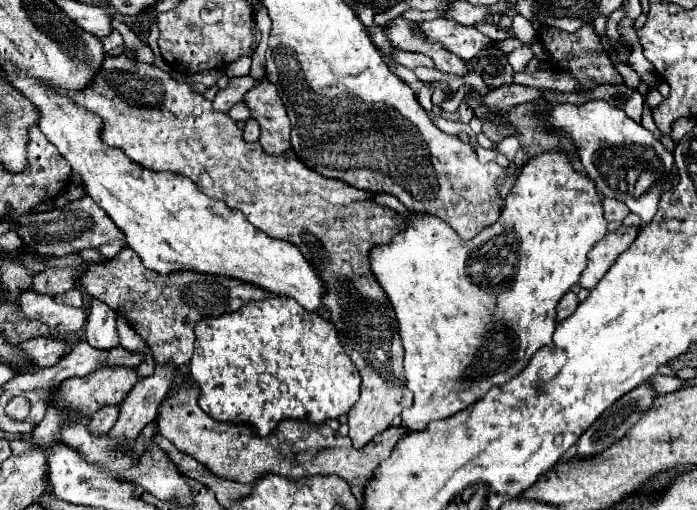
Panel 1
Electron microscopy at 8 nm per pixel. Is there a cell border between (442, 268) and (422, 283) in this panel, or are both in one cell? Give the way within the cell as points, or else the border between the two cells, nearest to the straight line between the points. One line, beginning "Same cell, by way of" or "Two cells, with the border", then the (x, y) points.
Same cell, by way of (430, 275)

